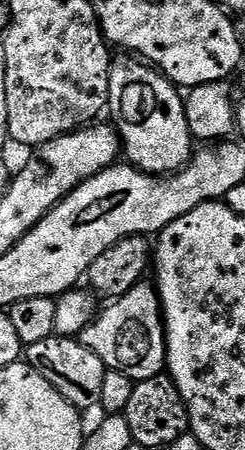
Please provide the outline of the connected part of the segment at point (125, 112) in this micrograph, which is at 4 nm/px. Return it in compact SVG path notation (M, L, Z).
M137 56L113 58L109 115L122 138L125 160L142 173L173 175L180 172L196 152L196 138L190 133L186 102L179 86Z

